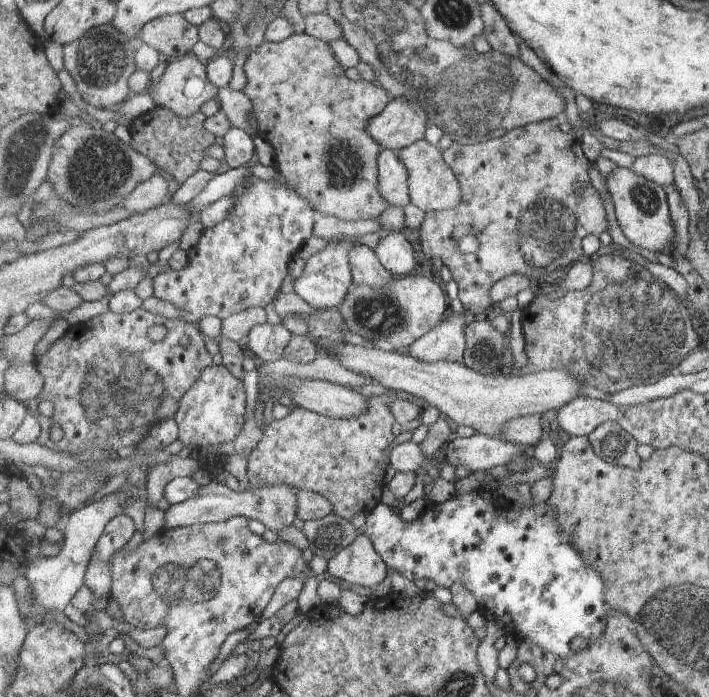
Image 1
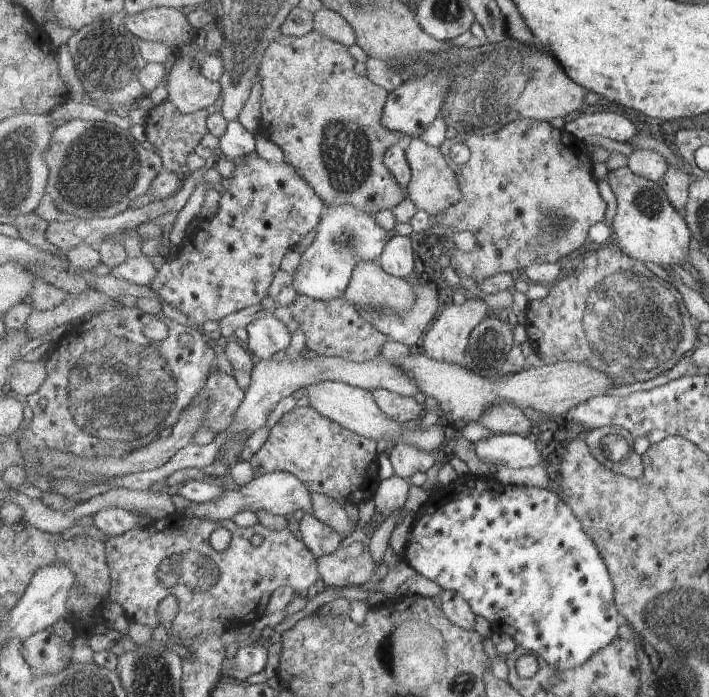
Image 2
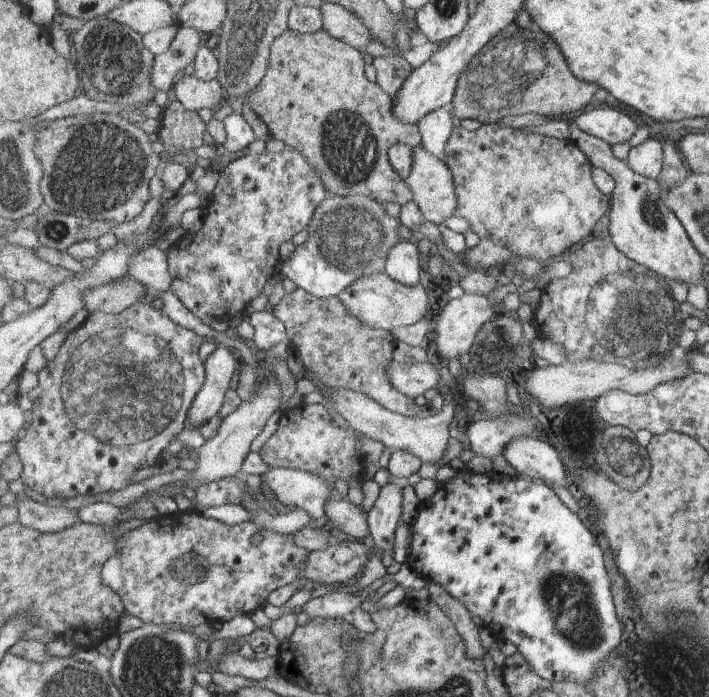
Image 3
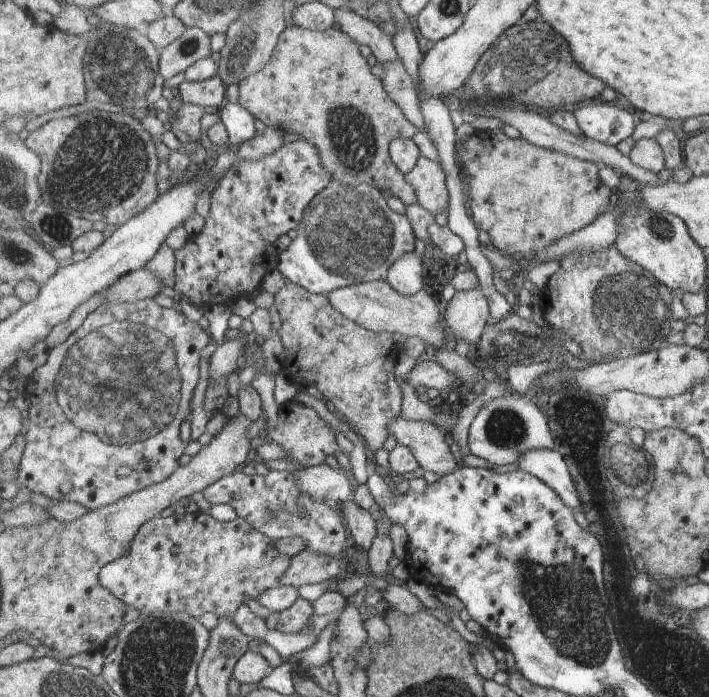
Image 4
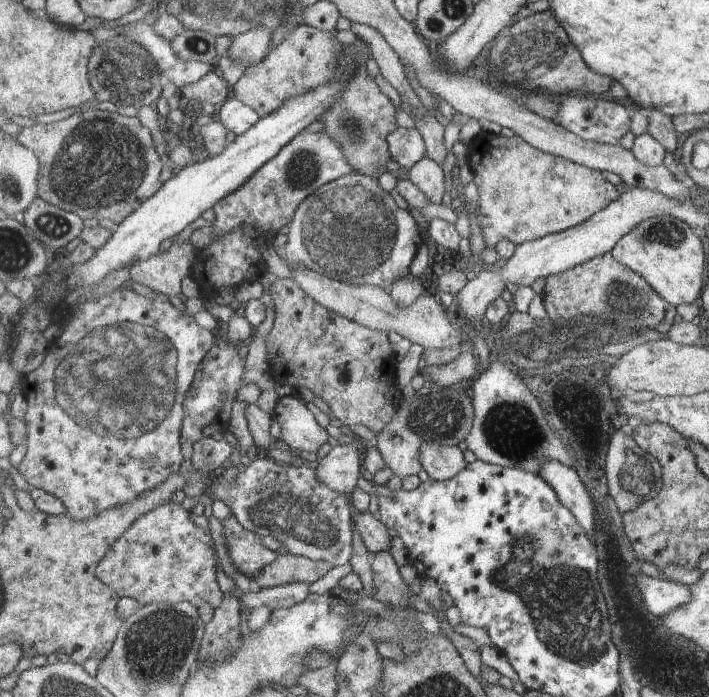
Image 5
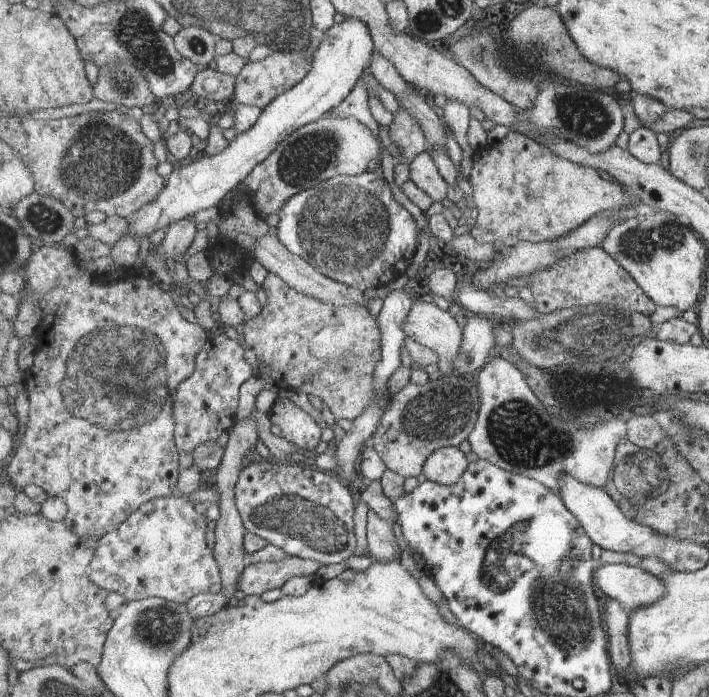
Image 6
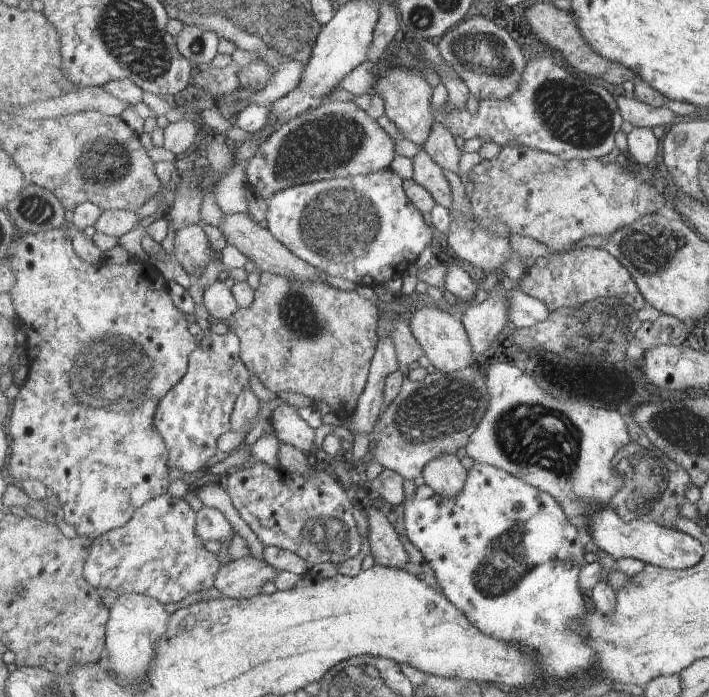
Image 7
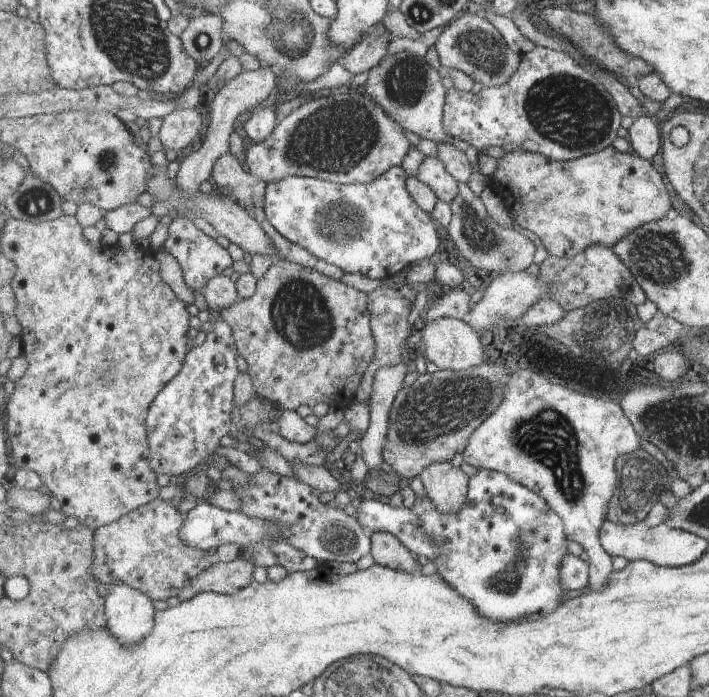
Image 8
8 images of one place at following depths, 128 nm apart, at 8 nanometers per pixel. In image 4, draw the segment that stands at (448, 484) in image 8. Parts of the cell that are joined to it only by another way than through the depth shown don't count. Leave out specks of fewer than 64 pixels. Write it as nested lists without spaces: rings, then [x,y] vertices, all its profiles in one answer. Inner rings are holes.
[[[398,417],[391,420],[387,432],[398,444],[403,444],[414,452],[425,471],[437,472],[444,477],[460,466],[449,444],[445,442],[445,432],[433,422]]]

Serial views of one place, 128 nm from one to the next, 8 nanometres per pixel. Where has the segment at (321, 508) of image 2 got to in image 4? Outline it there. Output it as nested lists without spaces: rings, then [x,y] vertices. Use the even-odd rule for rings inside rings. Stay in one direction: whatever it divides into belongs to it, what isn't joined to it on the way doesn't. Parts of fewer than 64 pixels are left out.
[[[354,500],[346,501],[341,507],[347,519],[352,541],[368,551],[379,532],[377,521],[368,509],[360,507]]]

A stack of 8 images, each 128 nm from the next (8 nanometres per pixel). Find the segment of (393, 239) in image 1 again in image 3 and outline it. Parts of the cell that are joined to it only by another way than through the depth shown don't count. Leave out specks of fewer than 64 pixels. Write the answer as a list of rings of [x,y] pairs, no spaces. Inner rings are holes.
[[[402,240],[391,248],[385,272],[407,286],[417,286],[421,280],[421,254],[416,243]]]

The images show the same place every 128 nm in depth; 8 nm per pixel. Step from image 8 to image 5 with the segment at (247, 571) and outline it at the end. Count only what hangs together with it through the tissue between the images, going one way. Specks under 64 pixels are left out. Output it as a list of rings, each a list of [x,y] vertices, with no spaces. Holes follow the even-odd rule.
[[[286,552],[267,566],[263,572],[252,582],[253,588],[273,588],[294,582],[315,582],[325,576],[333,566],[329,562],[311,560],[310,557],[295,556],[294,553]]]

